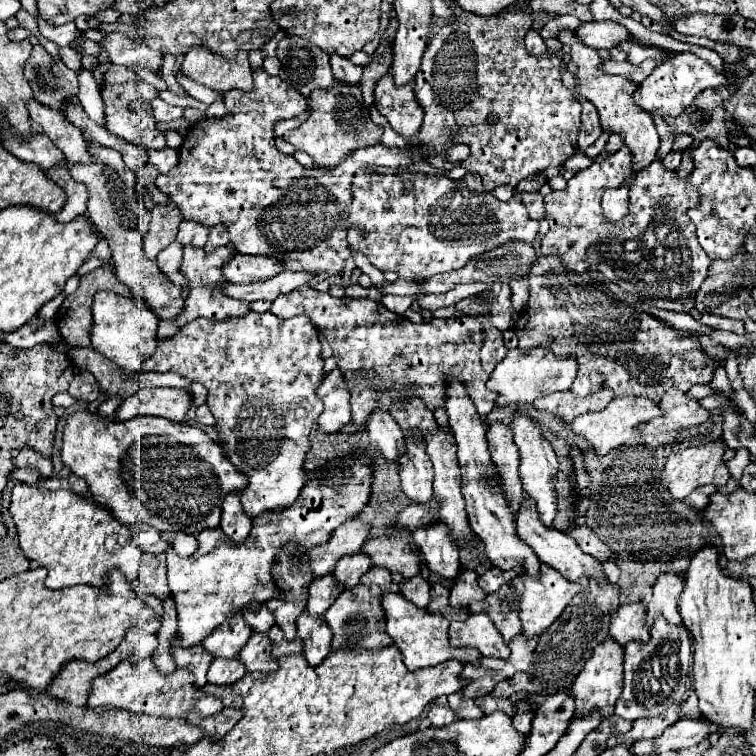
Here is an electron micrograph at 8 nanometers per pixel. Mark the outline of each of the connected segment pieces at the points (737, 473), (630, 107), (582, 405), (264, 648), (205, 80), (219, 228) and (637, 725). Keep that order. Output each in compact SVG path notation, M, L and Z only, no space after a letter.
M737 449L737 451L735 451L735 457L729 459L725 465L727 465L729 473L731 473L731 479L739 483L739 481L741 481L741 475L743 475L743 469L745 469L749 463L751 463L751 453L749 453L747 449Z
M561 31L559 33L559 41L563 45L571 47L571 61L577 65L575 71L575 79L577 79L577 89L581 91L581 97L585 97L587 101L591 101L597 111L599 111L599 119L601 119L601 129L609 135L621 135L625 141L625 147L629 147L631 155L633 155L633 163L631 163L631 171L637 173L643 167L647 167L651 161L657 159L657 149L659 149L659 135L653 123L653 117L649 113L645 113L641 107L637 107L631 99L631 93L637 89L635 83L627 81L625 77L619 75L605 75L599 71L599 55L595 49L585 47L581 41L575 39L573 31Z
M603 389L589 397L575 397L571 391L561 391L549 397L537 399L533 407L537 411L547 411L555 415L555 419L561 425L565 425L565 423L571 423L577 415L583 415L587 411L601 411L611 399L613 399L613 393L609 389Z
M251 635L249 643L243 647L239 661L245 665L247 673L273 673L277 671L277 663L271 659L271 641L263 635Z
M191 49L181 65L181 71L185 77L189 77L195 83L201 83L219 95L225 95L229 89L241 89L251 91L251 69L245 53L239 53L237 59L221 59L205 49Z
M215 225L211 227L209 231L209 237L207 237L207 243L205 243L205 251L213 251L217 247L229 247L231 241L229 241L229 231L223 227L223 225Z
M679 707L659 715L659 717L651 717L651 719L637 719L633 723L633 729L627 731L625 735L611 735L609 737L609 743L607 747L615 747L615 745L621 745L621 743L629 743L629 741L637 741L637 739L653 739L653 737L659 737L665 727L673 725L677 719L681 717L681 711Z

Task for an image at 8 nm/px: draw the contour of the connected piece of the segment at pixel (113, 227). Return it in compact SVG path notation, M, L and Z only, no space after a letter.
M91 145L89 153L95 157L95 163L91 165L73 165L69 169L71 177L75 181L85 183L89 199L87 199L87 213L93 221L93 225L99 229L99 233L107 239L111 257L115 263L115 273L121 283L125 283L133 297L145 301L151 311L159 317L159 321L173 321L183 311L183 295L181 287L171 283L159 269L157 261L149 261L143 255L143 233L147 233L149 227L149 211L141 205L135 183L137 173L131 171L121 155L115 149Z

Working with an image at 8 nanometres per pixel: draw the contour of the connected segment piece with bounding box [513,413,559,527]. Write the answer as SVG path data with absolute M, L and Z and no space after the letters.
M519 413L513 417L513 439L515 439L515 445L519 447L519 457L521 457L519 475L523 479L525 495L527 495L527 499L531 499L535 503L541 523L545 527L553 527L553 519L557 513L555 483L557 483L557 467L559 467L555 451L549 445L549 441L545 441L545 437L541 435L541 427L537 423L533 423L529 417L519 415Z

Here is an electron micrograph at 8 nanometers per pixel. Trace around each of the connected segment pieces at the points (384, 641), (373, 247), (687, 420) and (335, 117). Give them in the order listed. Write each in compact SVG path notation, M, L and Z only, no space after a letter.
M371 567L363 577L363 585L369 589L365 593L357 593L357 589L345 589L335 603L325 611L325 621L333 631L333 641L331 641L331 651L339 649L381 649L393 645L385 631L385 613L381 607L381 597L385 591L399 591L399 587L391 581L391 573L381 569L381 567Z
M359 171L353 177L353 201L347 219L347 241L351 253L365 255L371 265L379 271L393 271L401 279L429 279L437 273L447 273L463 267L471 257L479 257L509 239L519 239L531 243L537 237L539 223L527 215L525 205L519 199L499 201L489 195L479 175L467 173L465 177L453 181L447 177L433 177L425 173L405 171L395 175L383 175L375 171Z
M671 387L661 401L663 401L661 405L663 415L639 425L637 431L641 435L691 429L709 417L709 411L701 409L697 405L697 399L687 397L683 391L675 387Z
M335 81L329 91L323 91L323 89L313 91L309 95L309 107L313 111L311 117L299 129L287 131L283 135L285 141L289 141L295 149L307 151L311 155L315 167L333 169L349 155L349 151L381 143L383 129L371 121L367 109L363 107L363 103L359 99L355 99L353 95L343 93L343 91L359 91L359 85L351 87L351 85Z

